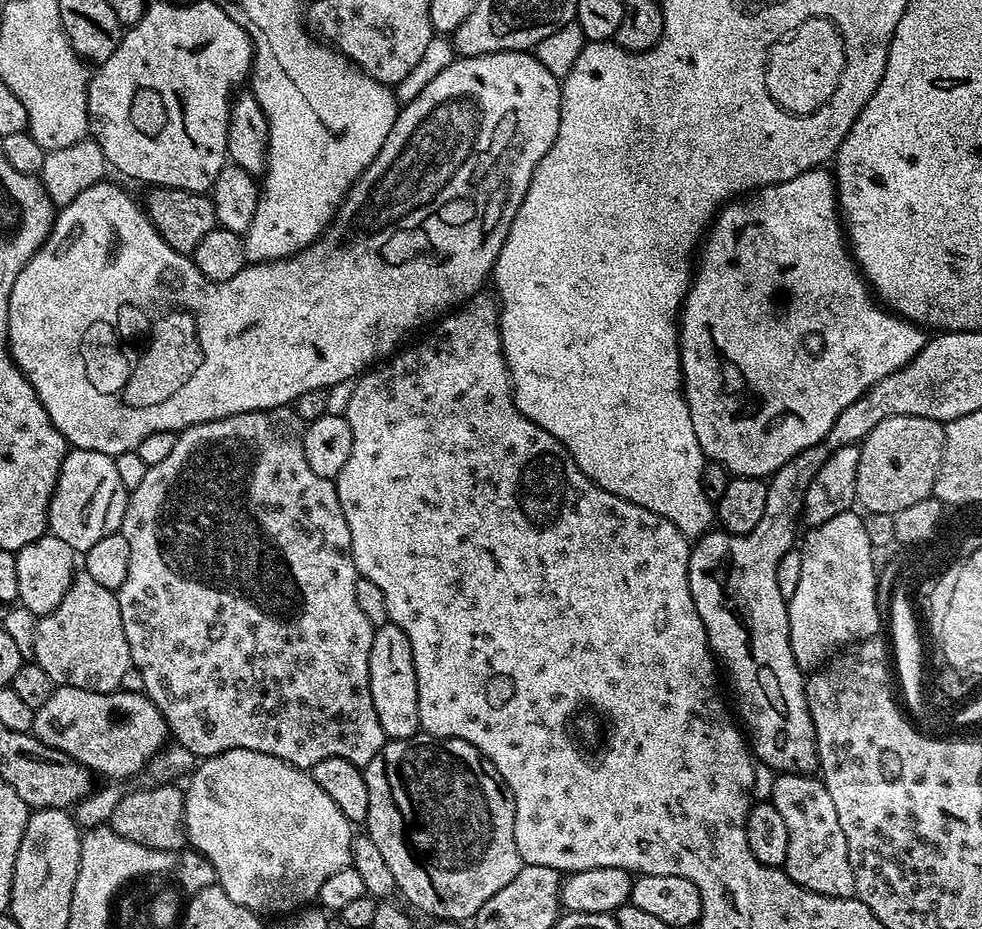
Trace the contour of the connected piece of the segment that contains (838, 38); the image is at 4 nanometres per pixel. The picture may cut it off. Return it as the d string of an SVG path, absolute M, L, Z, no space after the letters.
M808 12L808 16L792 20L792 28L784 28L784 32L768 32L764 52L760 52L760 80L764 80L764 96L768 96L768 104L772 104L780 116L820 116L824 108L832 108L840 84L848 80L848 64L852 64L852 60L848 60L848 32L840 28L840 20L836 20L836 16L824 16L824 12Z

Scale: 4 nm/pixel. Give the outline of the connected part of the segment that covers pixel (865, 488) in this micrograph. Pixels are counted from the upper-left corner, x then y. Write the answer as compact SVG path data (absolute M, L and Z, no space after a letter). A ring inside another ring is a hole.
M886 417L870 430L859 449L860 461L856 467L856 498L859 507L865 513L894 514L933 495L944 453L944 424L926 417Z

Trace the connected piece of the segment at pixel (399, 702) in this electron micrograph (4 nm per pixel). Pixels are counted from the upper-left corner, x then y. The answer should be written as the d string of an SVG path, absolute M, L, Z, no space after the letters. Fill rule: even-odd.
M391 622L377 627L372 634L370 646L370 698L374 702L374 711L378 714L378 722L382 722L382 730L388 740L408 740L421 731L418 718L418 678L414 670L414 650L410 650L410 638L398 625Z

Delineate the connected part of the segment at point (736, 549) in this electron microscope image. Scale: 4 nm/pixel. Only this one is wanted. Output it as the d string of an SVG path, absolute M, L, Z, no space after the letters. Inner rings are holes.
M827 443L815 444L802 450L793 460L772 473L766 494L766 510L762 514L762 522L758 522L754 530L750 530L745 536L735 536L734 533L723 530L709 530L691 545L688 554L690 594L708 631L708 645L712 648L715 659L722 665L723 671L725 668L732 679L736 704L740 707L739 719L742 724L744 719L743 727L746 729L755 759L776 774L812 774L817 771L820 762L816 753L816 731L804 693L806 676L797 666L790 646L788 602L782 590L778 590L776 567L778 562L782 562L782 554L793 551L796 520L798 524L804 511L806 486L826 462L829 451Z

